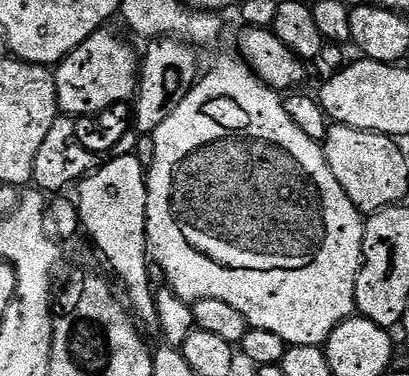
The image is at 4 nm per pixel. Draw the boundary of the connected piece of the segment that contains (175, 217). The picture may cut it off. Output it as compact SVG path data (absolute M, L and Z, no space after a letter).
M241 58L222 59L210 72L203 74L201 78L194 84L194 88L184 97L184 101L180 101L180 105L176 105L176 109L172 109L172 113L164 120L164 125L160 125L152 133L154 139L154 160L148 163L148 174L146 176L146 188L148 189L148 221L146 222L146 246L148 254L157 266L162 268L162 273L169 290L175 291L181 299L193 305L201 299L215 299L216 301L224 301L228 305L232 305L232 309L240 309L240 313L244 313L247 324L250 327L259 327L260 329L268 329L268 333L276 333L276 337L280 337L289 346L296 345L312 345L313 347L322 347L326 339L332 333L332 329L336 329L336 325L340 325L345 319L351 318L355 314L354 306L354 290L356 289L356 281L358 280L358 271L362 268L362 242L364 241L364 229L366 224L361 211L356 209L356 205L352 205L352 201L348 201L348 193L344 193L344 189L340 189L340 181L336 181L336 177L332 177L332 169L328 169L328 161L326 154L322 151L322 145L319 140L308 137L297 127L292 121L292 117L288 117L286 112L286 104L283 96L275 91L273 87L263 83Z

